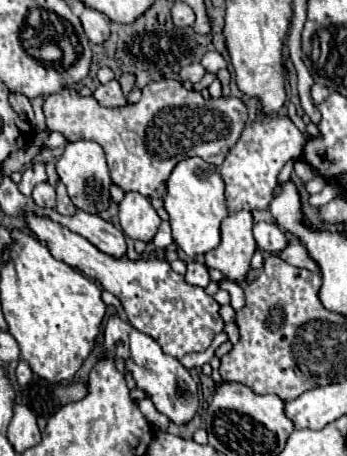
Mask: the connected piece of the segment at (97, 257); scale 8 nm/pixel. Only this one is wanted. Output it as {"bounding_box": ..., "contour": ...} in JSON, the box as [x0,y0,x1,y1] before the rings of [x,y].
{"bounding_box":[25,214,223,360],"contour":[[[37,214],[25,216],[29,230],[49,246],[51,254],[69,264],[71,268],[83,272],[87,278],[101,284],[103,290],[115,294],[123,306],[123,312],[133,328],[153,336],[165,354],[181,360],[189,352],[205,352],[213,338],[223,330],[223,320],[219,316],[219,302],[209,296],[203,288],[189,286],[185,278],[171,270],[165,260],[129,260],[113,258],[97,250],[87,238],[71,232],[69,228],[51,222],[49,218],[39,218]]]}

